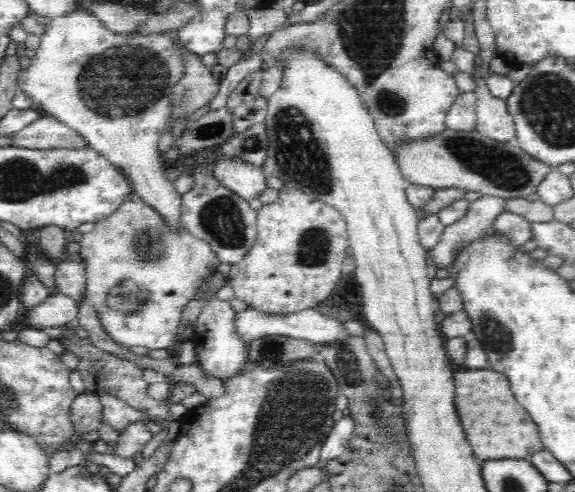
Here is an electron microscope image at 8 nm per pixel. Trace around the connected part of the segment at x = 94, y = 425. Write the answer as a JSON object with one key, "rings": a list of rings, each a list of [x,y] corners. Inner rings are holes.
{"rings":[[[85,393],[78,395],[70,407],[69,417],[75,433],[99,430],[103,412],[98,395]]]}

